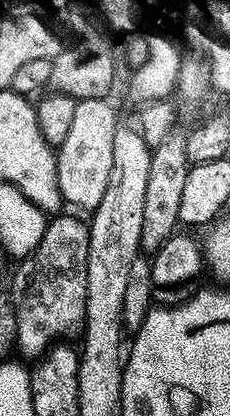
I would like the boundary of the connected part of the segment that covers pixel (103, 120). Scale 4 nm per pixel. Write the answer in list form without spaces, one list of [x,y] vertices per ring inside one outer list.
[[[108,99],[76,101],[72,124],[56,151],[58,189],[64,203],[92,212],[101,204],[113,160],[113,137],[119,127],[117,112]]]

